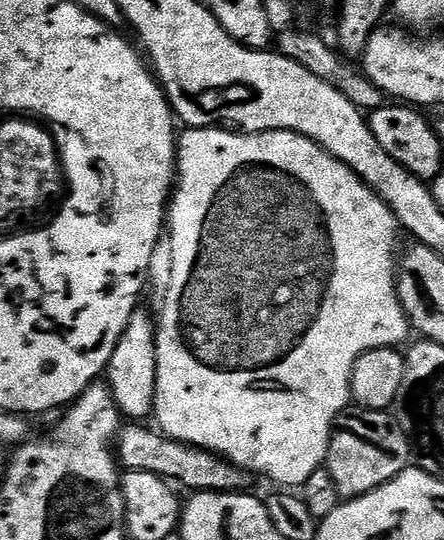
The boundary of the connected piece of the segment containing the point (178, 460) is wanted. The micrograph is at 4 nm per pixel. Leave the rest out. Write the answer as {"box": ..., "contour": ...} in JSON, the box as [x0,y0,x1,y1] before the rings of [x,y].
{"box":[117,424,253,494],"contour":[[[127,424],[117,435],[117,461],[124,471],[153,472],[157,477],[180,482],[187,492],[214,492],[216,494],[233,494],[243,492],[253,481],[252,475],[228,462],[226,458],[202,450],[199,446],[188,446],[167,437],[158,429],[146,430],[143,424]]]}

